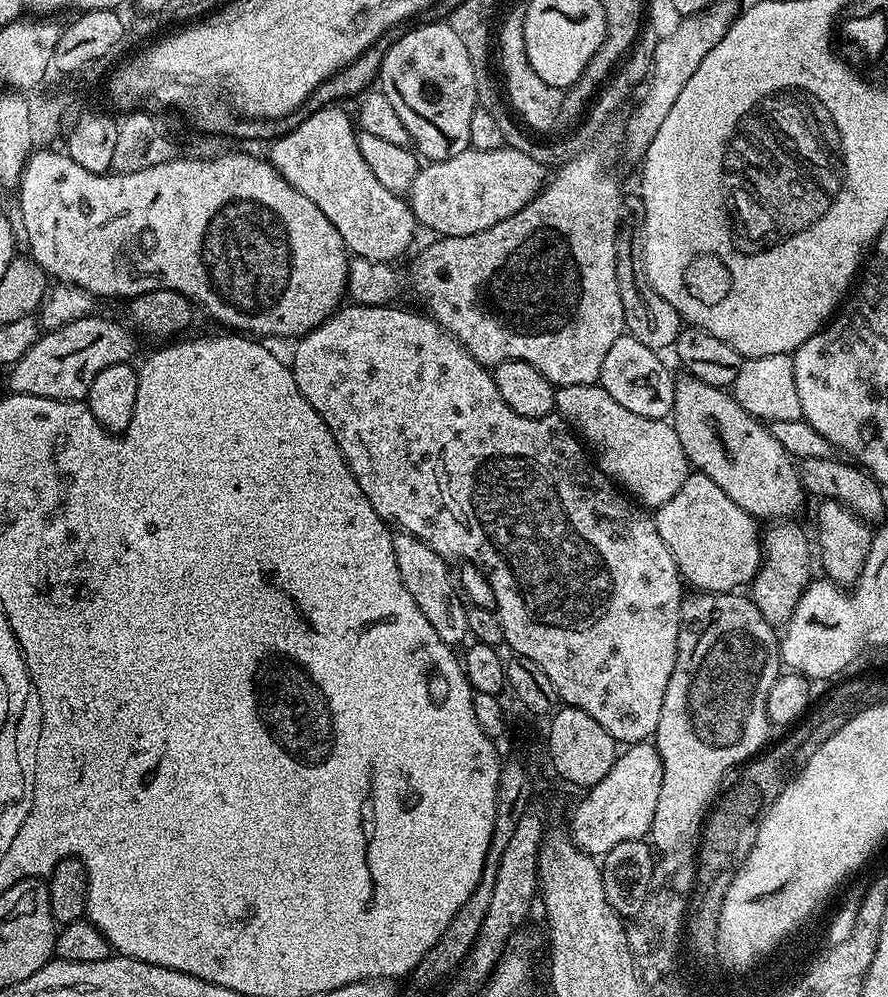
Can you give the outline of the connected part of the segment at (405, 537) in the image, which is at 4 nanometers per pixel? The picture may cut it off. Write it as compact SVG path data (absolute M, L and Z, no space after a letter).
M403 530L393 535L392 545L398 562L398 574L402 574L402 582L406 590L410 590L410 598L418 602L418 610L426 614L426 622L434 626L434 631L438 633L438 638L442 638L442 642L450 646L457 646L456 644L460 643L463 645L470 636L467 626L467 607L457 585L456 588L452 585L452 576L448 573L449 561L439 556L430 546L426 546L426 542Z

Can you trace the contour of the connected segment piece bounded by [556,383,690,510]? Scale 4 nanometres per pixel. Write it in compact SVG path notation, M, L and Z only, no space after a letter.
M599 383L557 387L556 412L586 445L596 467L645 509L661 508L682 490L682 482L690 474L688 455L667 419L642 418L642 414L626 410Z

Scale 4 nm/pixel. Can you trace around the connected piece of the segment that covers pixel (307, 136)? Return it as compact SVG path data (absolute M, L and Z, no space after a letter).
M329 106L310 114L310 118L306 118L306 122L299 124L295 130L271 141L272 153L267 153L266 159L283 180L290 182L294 190L306 194L306 198L310 198L310 202L314 202L314 206L318 206L318 210L326 214L334 230L338 230L344 247L353 257L361 260L395 261L395 256L402 255L416 236L416 215L412 213L412 205L407 199L386 190L386 186L382 186L382 182L374 178L370 166L366 166L366 158L362 158L362 150L358 150L358 132L354 127L353 117L349 113L347 116L340 108L343 107Z

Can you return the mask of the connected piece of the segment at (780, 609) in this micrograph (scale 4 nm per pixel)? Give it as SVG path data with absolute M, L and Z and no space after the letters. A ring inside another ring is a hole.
M785 518L772 522L762 532L762 563L756 577L750 585L750 599L762 610L762 618L773 626L783 626L794 614L794 606L798 606L798 598L807 590L814 579L814 548L808 545L808 536L792 524L791 519ZM768 528L768 529L767 529ZM752 591L752 592L751 592Z

